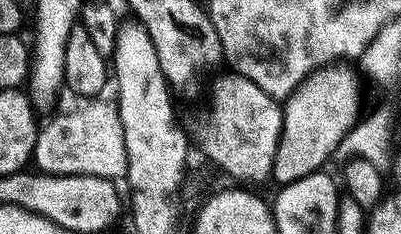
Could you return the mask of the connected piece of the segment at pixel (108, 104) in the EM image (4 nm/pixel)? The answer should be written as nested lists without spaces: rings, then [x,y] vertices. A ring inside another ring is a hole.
[[[87,99],[79,103],[80,106],[43,123],[38,131],[32,159],[41,173],[94,175],[113,182],[125,179],[127,148],[124,144],[124,128],[117,103],[104,99]]]

